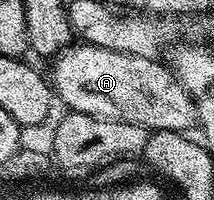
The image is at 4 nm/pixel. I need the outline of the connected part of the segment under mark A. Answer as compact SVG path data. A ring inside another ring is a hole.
M81 42L66 47L54 59L51 82L60 101L74 113L139 124L150 131L186 133L198 123L196 99L186 92L176 73L160 62Z

